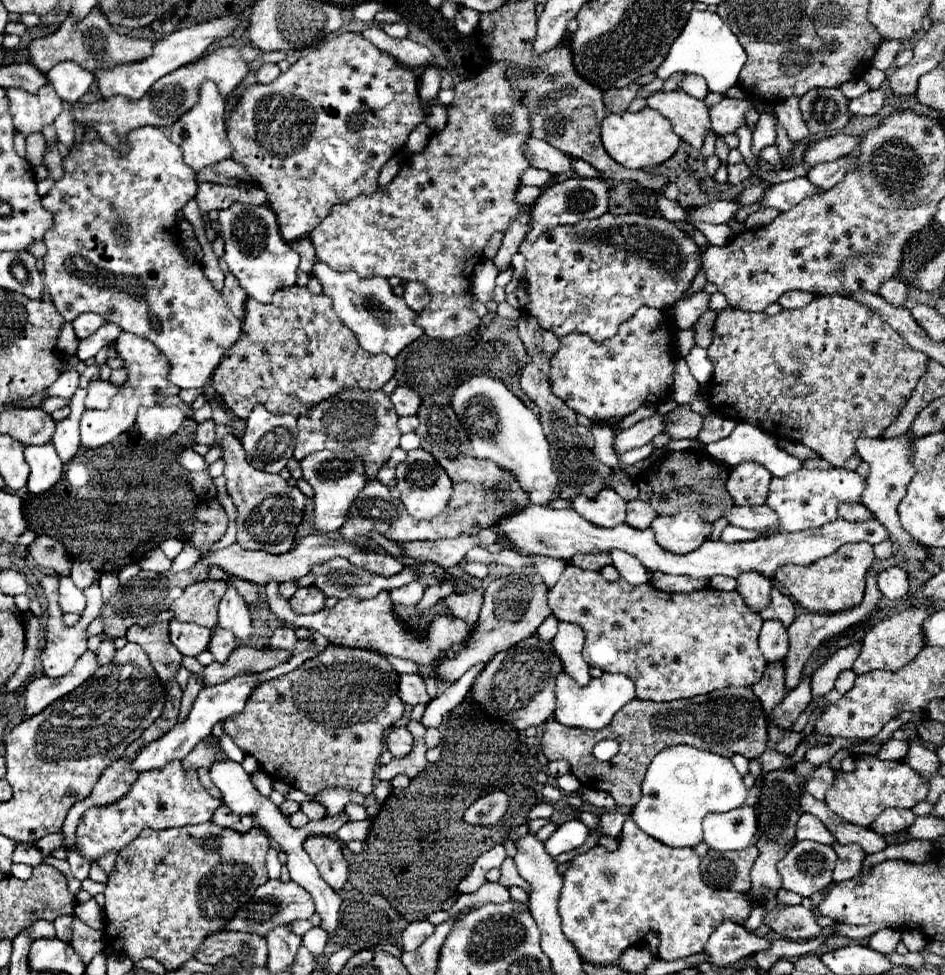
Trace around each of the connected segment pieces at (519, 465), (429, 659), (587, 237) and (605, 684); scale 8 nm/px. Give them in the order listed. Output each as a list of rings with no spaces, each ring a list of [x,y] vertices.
[[[472,376],[460,382],[460,386],[450,396],[450,406],[468,432],[474,456],[490,458],[500,464],[500,468],[512,472],[520,480],[520,486],[528,492],[532,504],[544,506],[556,498],[556,474],[552,470],[550,448],[540,420],[500,380],[490,376]]]
[[[270,580],[264,588],[266,600],[270,610],[276,614],[278,620],[284,624],[290,624],[292,628],[306,628],[306,630],[316,630],[320,632],[330,644],[334,646],[348,646],[348,648],[372,648],[384,656],[396,656],[404,660],[412,660],[418,666],[426,668],[436,668],[438,662],[456,646],[468,640],[472,634],[474,626],[468,626],[464,620],[452,616],[452,614],[436,614],[434,620],[430,622],[430,628],[426,634],[418,634],[410,628],[404,628],[398,616],[394,614],[394,604],[388,598],[388,590],[380,592],[376,598],[344,598],[332,608],[324,608],[316,614],[296,614],[286,598],[280,596],[278,592],[280,582]]]
[[[608,212],[594,220],[580,220],[574,226],[556,226],[542,232],[534,242],[522,240],[518,252],[526,256],[528,304],[524,310],[538,320],[540,328],[554,332],[556,338],[582,332],[596,342],[612,338],[618,326],[632,318],[640,306],[670,308],[690,288],[702,268],[702,252],[684,230],[660,216],[648,218],[644,214],[614,216]]]
[[[560,672],[556,678],[556,710],[554,720],[570,726],[570,728],[590,728],[600,730],[610,724],[612,716],[630,700],[636,698],[634,694],[634,682],[628,680],[624,674],[602,674],[600,678],[592,678],[588,686],[578,686],[566,672]]]

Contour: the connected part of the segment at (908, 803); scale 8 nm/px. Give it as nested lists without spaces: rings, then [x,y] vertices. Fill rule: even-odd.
[[[864,756],[854,762],[854,772],[838,772],[834,784],[826,790],[824,802],[842,820],[856,826],[870,826],[886,808],[912,808],[928,796],[928,782],[910,768],[908,762],[882,762],[876,756]]]

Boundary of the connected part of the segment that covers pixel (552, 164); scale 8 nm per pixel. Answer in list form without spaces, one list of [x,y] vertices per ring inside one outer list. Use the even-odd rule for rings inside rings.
[[[532,136],[526,138],[524,142],[524,156],[530,162],[530,166],[538,170],[548,170],[552,174],[564,174],[572,170],[568,154],[562,154],[560,150],[548,146],[548,142],[532,138]]]

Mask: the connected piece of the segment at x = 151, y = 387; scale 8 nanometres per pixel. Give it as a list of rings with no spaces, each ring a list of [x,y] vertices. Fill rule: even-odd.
[[[122,332],[116,338],[116,356],[124,362],[124,368],[128,370],[128,378],[124,382],[124,388],[112,398],[110,408],[106,410],[94,409],[92,412],[82,414],[80,420],[80,432],[82,432],[82,446],[86,448],[98,448],[108,442],[112,442],[118,434],[126,432],[134,420],[136,410],[140,406],[154,406],[156,402],[176,396],[180,388],[168,382],[168,360],[160,356],[160,350],[154,344],[148,344],[148,340],[140,340],[140,336],[132,336],[128,332]]]

